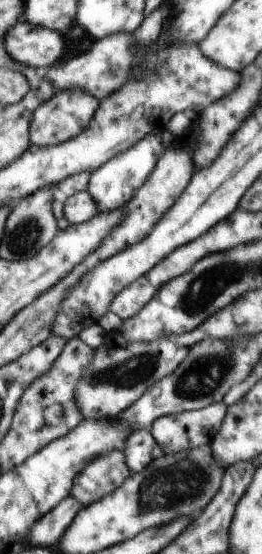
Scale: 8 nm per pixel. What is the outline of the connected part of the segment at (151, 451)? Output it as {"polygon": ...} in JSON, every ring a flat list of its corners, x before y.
{"polygon":[[150,429,133,431,125,440,123,451,131,473,141,472,151,462,165,456,161,444,153,438]]}

